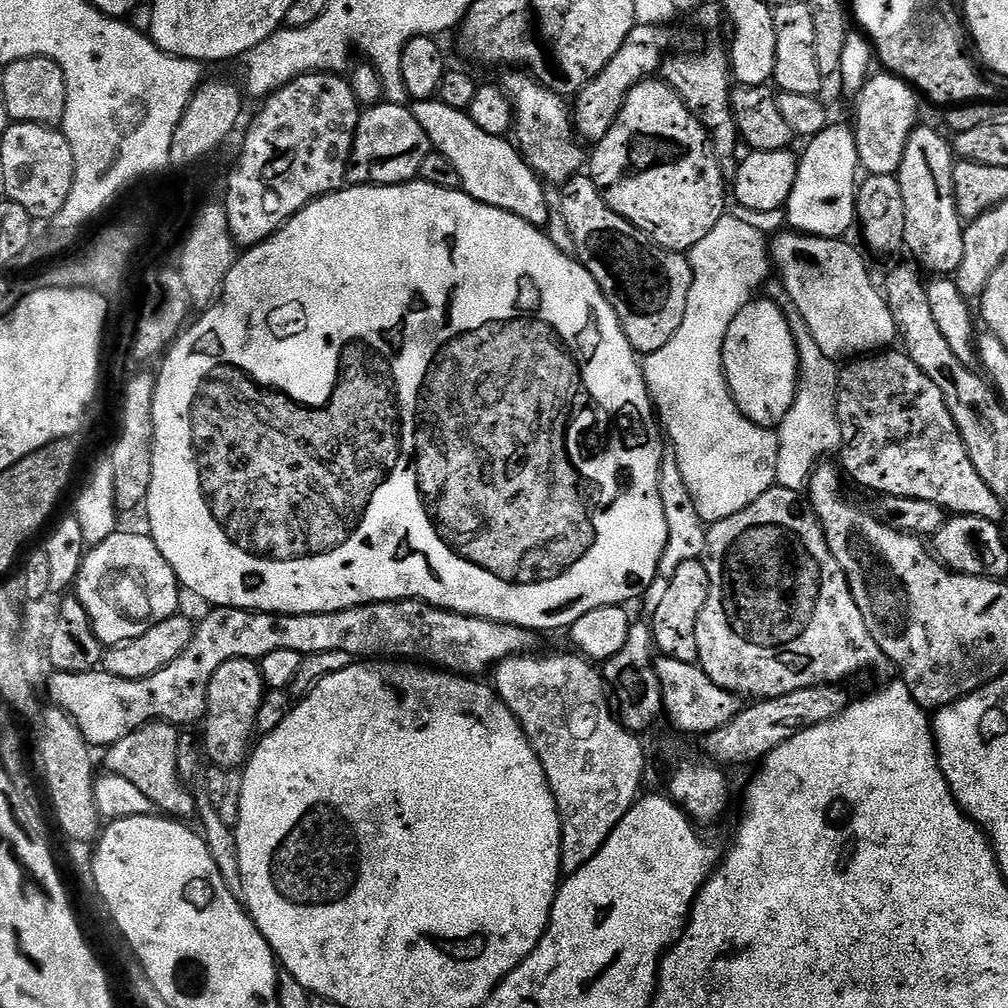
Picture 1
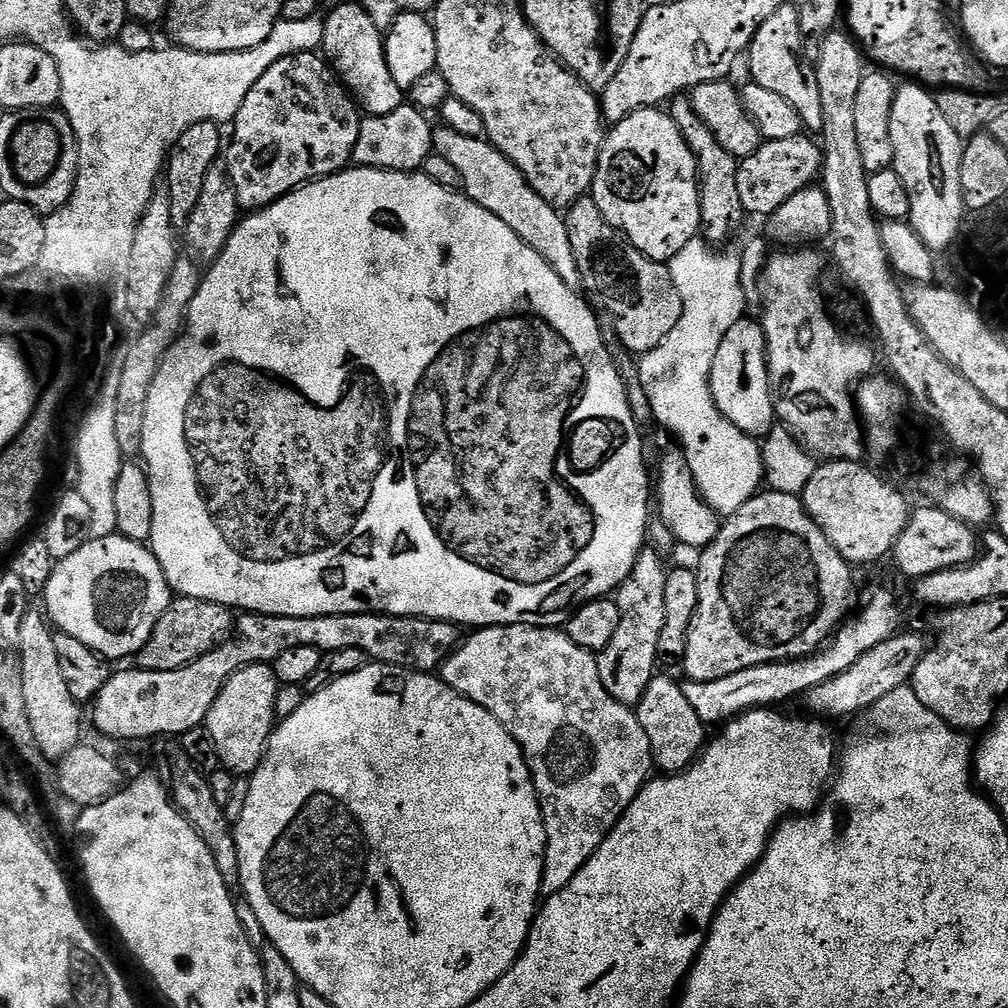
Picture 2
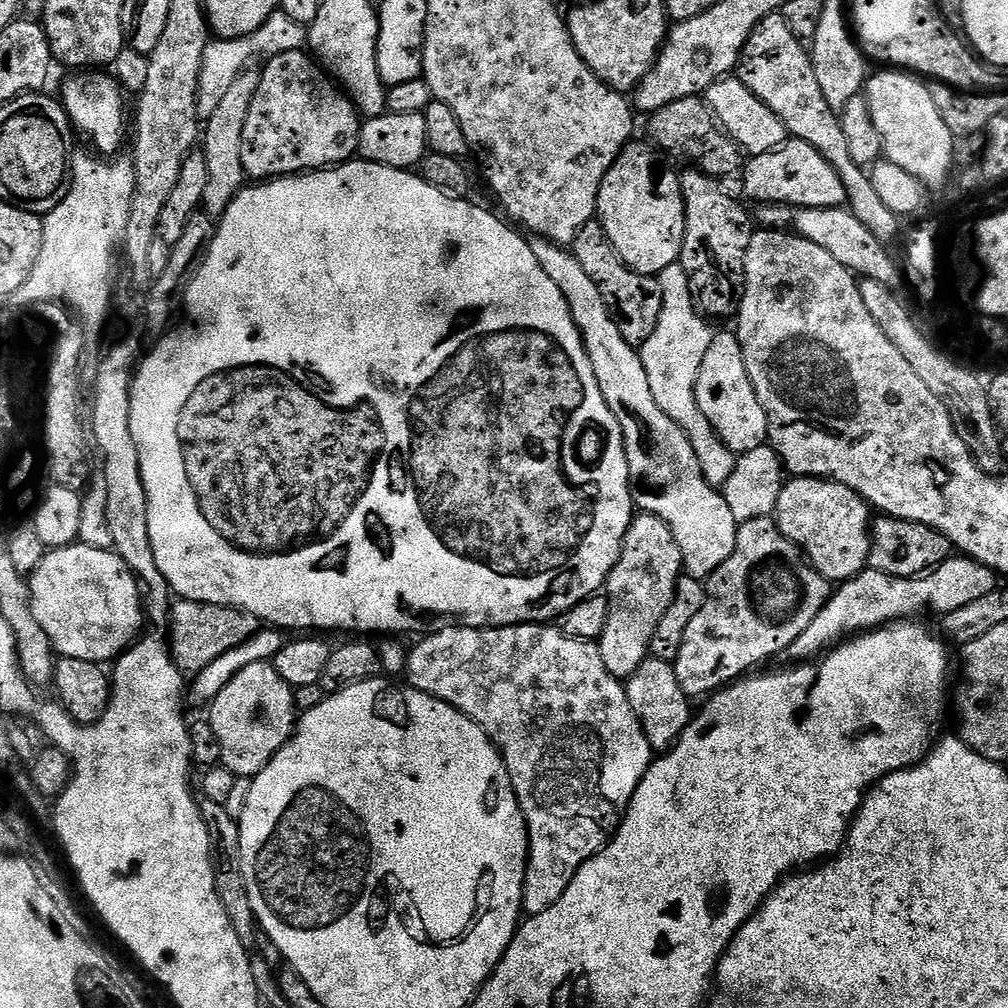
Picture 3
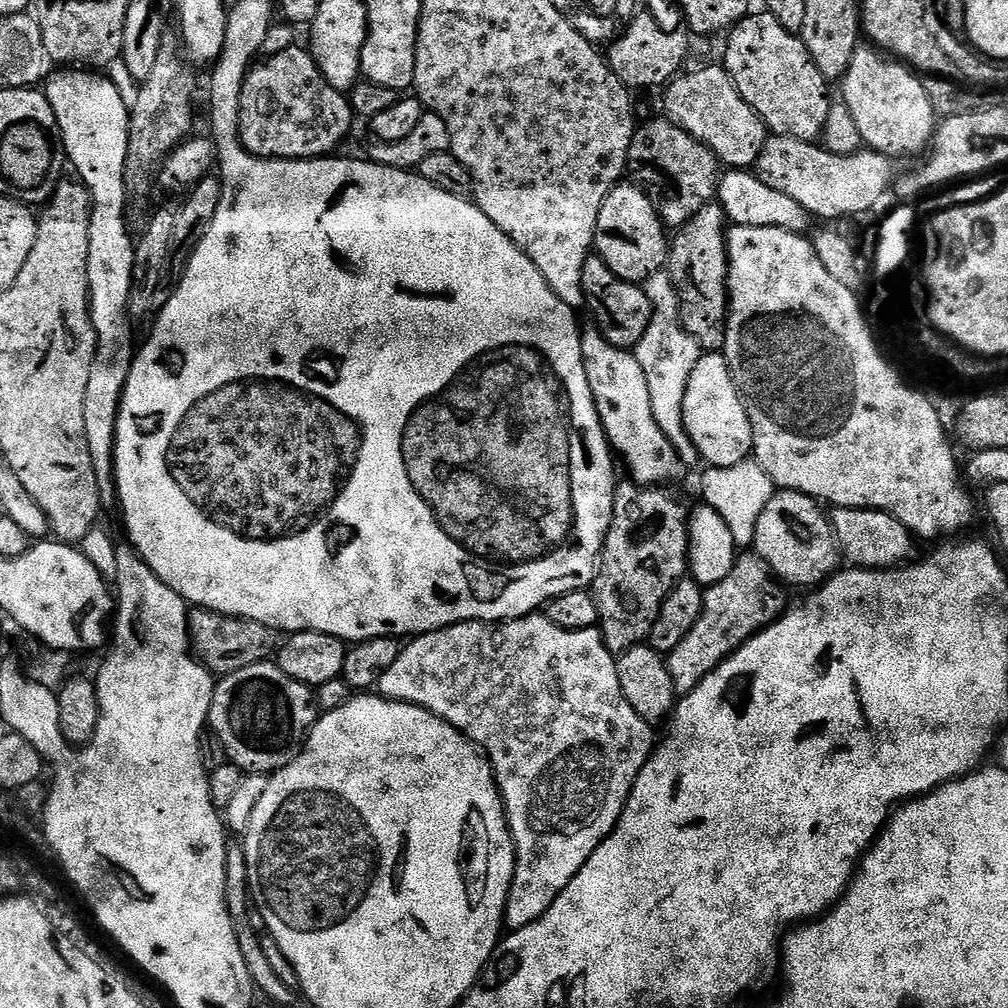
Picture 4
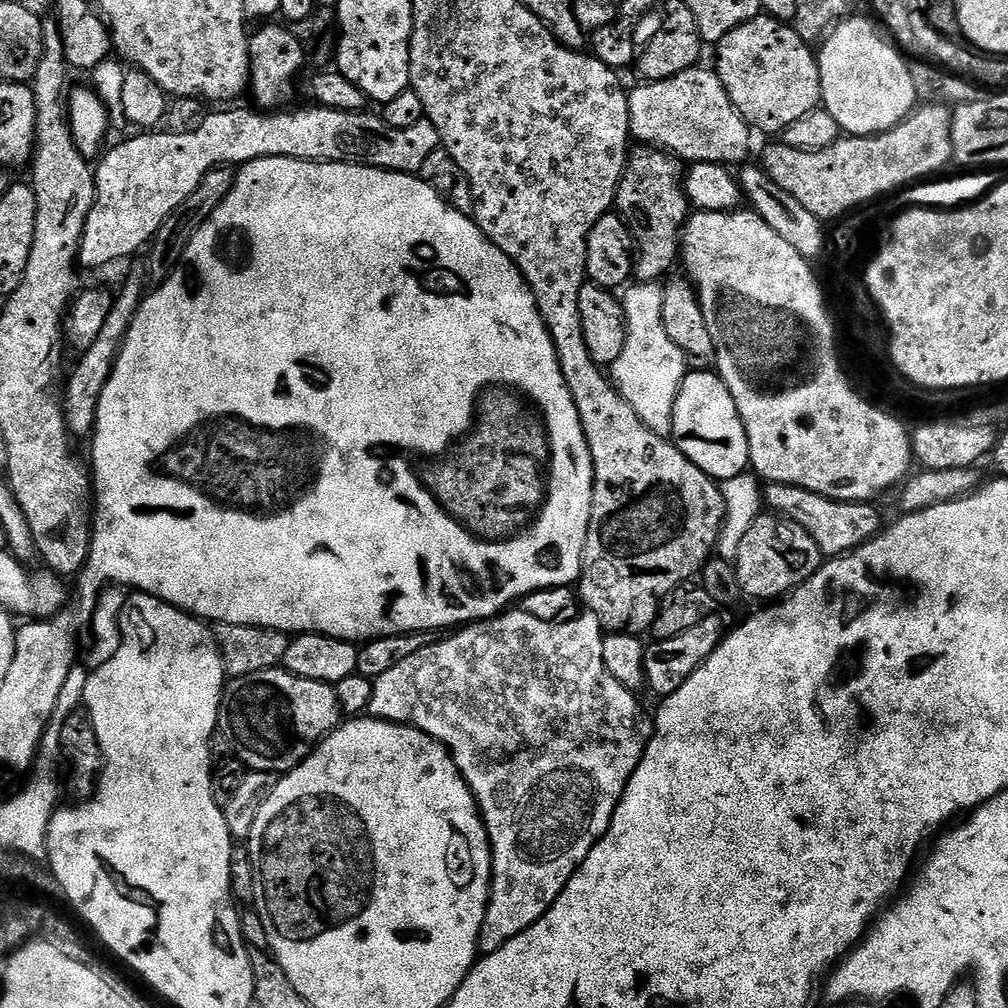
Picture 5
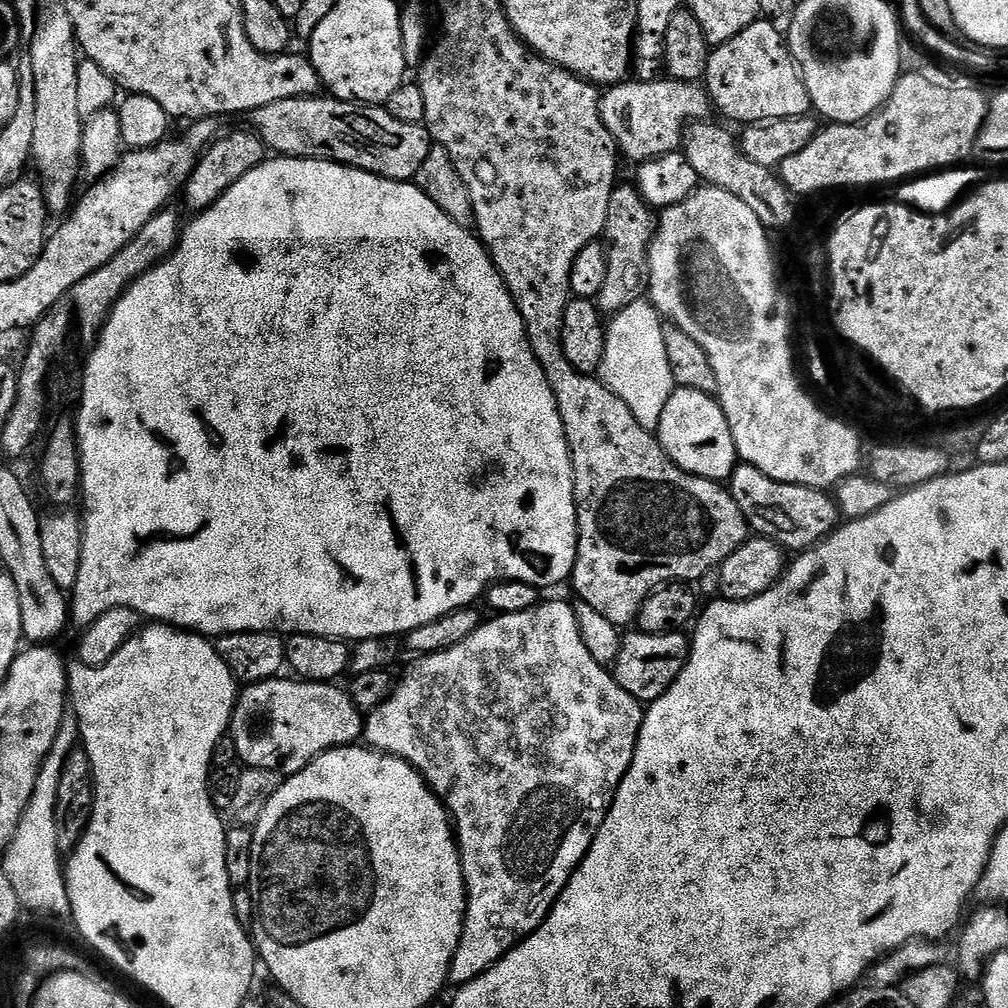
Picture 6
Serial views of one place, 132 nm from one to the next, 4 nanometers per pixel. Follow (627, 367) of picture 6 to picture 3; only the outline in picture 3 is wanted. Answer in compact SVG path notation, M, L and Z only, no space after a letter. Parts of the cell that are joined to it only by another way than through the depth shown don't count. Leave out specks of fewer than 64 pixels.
M677 262L666 266L658 277L662 290L662 314L658 326L654 326L654 334L639 345L638 351L646 378L650 378L650 390L654 393L654 402L666 410L666 414L690 438L690 446L694 446L694 454L702 466L702 474L713 486L723 486L734 473L737 453L724 444L723 438L710 426L706 414L698 410L696 401L696 383L698 370L702 366L702 358L706 358L706 350L710 350L710 342L714 335L709 321L702 315L697 303L692 298L690 282Z

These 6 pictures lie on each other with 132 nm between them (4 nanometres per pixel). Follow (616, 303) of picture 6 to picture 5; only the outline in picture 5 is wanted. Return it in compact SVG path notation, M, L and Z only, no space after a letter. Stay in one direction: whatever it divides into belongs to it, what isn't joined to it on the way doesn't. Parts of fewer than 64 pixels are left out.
M640 146L635 149L629 155L628 163L624 166L624 177L620 179L620 185L616 187L616 203L614 205L615 211L618 213L621 220L628 225L632 238L634 241L634 276L637 281L640 282L656 282L661 278L659 276L664 276L672 268L672 263L677 263L678 260L678 251L680 248L679 240L681 239L682 233L684 231L685 223L690 215L690 205L682 195L682 168L680 172L680 167L682 167L681 161L677 157L659 150L653 150L648 146Z

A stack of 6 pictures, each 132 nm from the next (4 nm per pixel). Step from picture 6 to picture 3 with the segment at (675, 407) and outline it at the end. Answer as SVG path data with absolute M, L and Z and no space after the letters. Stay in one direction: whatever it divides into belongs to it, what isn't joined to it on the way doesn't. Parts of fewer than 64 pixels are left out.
M717 331L713 335L710 350L706 350L706 358L702 358L702 366L698 370L696 401L698 410L706 414L710 426L714 426L732 452L746 453L768 444L766 410L762 410L762 402L758 402L758 394L754 394L744 361L744 348L735 331Z

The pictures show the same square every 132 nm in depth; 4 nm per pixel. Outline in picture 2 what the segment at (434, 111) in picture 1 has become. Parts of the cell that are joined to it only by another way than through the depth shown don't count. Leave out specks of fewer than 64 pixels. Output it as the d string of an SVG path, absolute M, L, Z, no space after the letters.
M440 126L432 133L432 150L435 155L446 158L462 174L463 193L469 196L474 203L482 206L482 210L490 210L494 218L502 218L526 246L535 250L543 260L552 267L571 288L581 287L580 270L578 262L574 258L574 246L570 246L568 237L567 219L553 206L546 202L526 182L526 178L503 156L487 139L466 138L466 134L458 134L458 130L452 130L447 126Z

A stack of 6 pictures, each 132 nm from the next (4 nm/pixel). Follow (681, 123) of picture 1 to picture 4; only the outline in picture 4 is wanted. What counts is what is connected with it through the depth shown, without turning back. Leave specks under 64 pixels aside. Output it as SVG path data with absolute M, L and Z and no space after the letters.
M617 184L606 202L602 202L594 252L601 256L615 276L628 280L631 284L640 284L648 281L654 273L667 265L670 236L664 221L652 205L651 196L643 187L632 184Z

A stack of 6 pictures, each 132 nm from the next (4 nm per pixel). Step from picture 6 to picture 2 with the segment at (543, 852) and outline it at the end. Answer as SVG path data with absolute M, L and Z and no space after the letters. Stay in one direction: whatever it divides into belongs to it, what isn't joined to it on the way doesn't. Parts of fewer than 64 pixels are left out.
M502 624L495 628L481 628L471 634L473 636L468 641L465 639L452 649L452 653L440 665L438 675L451 688L458 690L458 694L462 694L466 698L478 702L478 706L490 710L490 714L494 714L494 718L498 718L498 722L502 722L502 726L506 726L506 730L510 730L510 734L518 742L524 755L524 761L528 763L528 769L536 787L536 797L540 799L540 809L544 815L546 850L544 851L544 873L540 891L545 897L553 896L555 892L560 892L572 881L574 874L578 874L578 870L582 870L582 866L586 866L586 862L602 846L602 842L623 818L624 811L634 802L636 795L644 789L645 784L653 775L654 765L650 739L646 736L646 731L642 728L637 713L629 705L618 703L608 693L606 686L602 686L602 678L598 678L596 656L582 646L570 642L567 631L555 628L535 628L529 624Z

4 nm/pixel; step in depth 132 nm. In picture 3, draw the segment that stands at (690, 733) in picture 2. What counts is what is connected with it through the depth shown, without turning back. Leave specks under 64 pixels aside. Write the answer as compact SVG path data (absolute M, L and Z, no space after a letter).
M650 656L625 683L627 700L638 718L653 751L663 754L680 739L692 717L691 699L678 682L675 667L667 660Z

